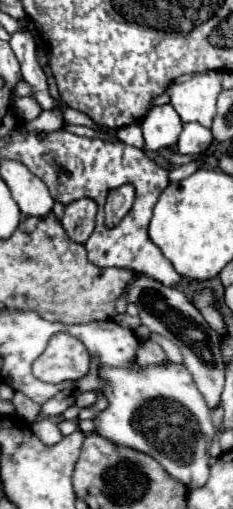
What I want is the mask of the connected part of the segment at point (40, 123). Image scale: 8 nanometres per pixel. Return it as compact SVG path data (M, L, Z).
M52 110L52 112L44 112L44 115L39 115L37 119L34 119L29 122L24 122L20 126L20 130L25 132L34 132L34 130L42 130L42 132L56 132L56 130L60 130L62 128L62 124L64 124L64 120L62 120L62 116L56 112L56 110Z

